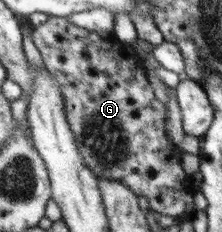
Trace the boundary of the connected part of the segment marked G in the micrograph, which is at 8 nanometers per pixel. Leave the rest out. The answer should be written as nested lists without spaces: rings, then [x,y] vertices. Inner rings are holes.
[[[54,16],[33,27],[31,36],[42,55],[46,71],[61,90],[66,118],[75,134],[77,149],[93,175],[114,179],[126,185],[136,196],[146,197],[149,209],[157,214],[181,215],[194,209],[193,193],[189,191],[196,184],[181,166],[183,151],[170,140],[166,130],[166,107],[154,94],[141,57],[132,44],[121,42],[114,35],[103,38],[73,25],[65,17]]]

